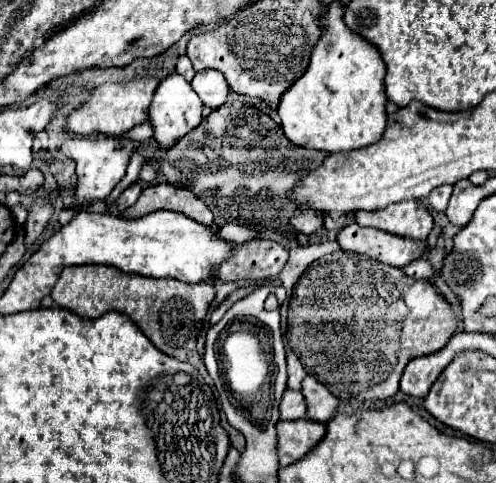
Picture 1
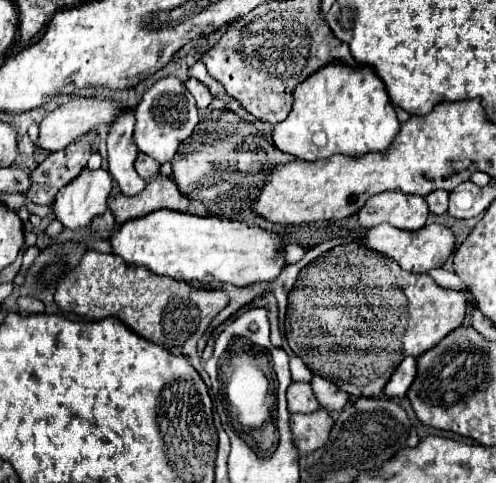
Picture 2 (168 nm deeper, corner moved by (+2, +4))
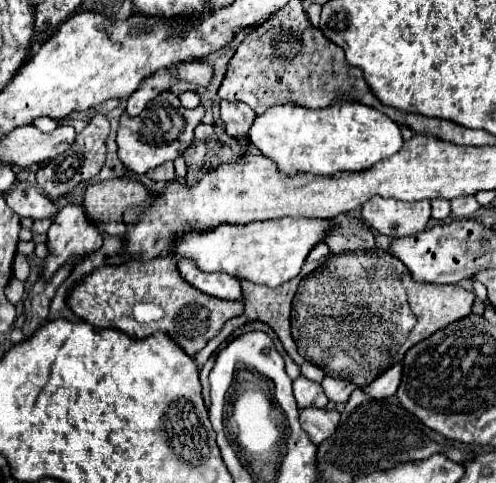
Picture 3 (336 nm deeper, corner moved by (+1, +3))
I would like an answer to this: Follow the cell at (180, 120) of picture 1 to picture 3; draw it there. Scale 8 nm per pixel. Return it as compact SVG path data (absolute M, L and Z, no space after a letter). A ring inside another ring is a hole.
M161 92L147 104L147 108L137 118L121 116L121 126L117 132L119 160L125 164L127 170L135 174L145 174L145 170L151 170L167 160L175 160L191 144L193 130L201 122L203 114L205 110L183 108L183 104L179 104L179 92Z

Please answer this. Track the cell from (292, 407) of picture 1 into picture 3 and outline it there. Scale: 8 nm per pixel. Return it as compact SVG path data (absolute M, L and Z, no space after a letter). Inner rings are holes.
M299 376L293 382L293 394L295 394L295 400L297 400L299 408L309 408L309 406L325 408L327 402L329 402L323 388L321 388L321 384L311 382L311 380L303 378L303 376Z

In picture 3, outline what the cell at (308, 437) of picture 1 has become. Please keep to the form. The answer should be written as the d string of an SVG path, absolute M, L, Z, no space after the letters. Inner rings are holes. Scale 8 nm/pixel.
M303 408L299 414L301 428L307 432L309 440L313 444L321 444L327 440L337 424L339 424L339 412L337 410L325 410L325 408Z

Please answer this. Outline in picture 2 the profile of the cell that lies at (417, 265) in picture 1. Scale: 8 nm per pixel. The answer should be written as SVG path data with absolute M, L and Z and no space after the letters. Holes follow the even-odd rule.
M438 269L438 271L430 271L428 273L438 285L442 287L448 287L448 289L458 289L458 291L468 291L468 285L456 275L456 273L450 273L446 269Z

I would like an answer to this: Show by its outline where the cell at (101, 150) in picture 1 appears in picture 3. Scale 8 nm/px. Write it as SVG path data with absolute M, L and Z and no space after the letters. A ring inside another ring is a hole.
M83 204L65 206L61 214L57 214L55 222L47 232L47 242L51 248L51 256L45 258L41 270L43 276L49 278L61 264L71 258L81 258L97 250L103 242L99 228L87 220L87 212L83 212Z

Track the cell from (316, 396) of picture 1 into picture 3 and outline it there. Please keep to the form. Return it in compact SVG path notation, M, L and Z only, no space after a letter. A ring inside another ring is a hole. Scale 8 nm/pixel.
M329 376L323 378L321 386L323 386L323 392L327 394L327 398L335 404L345 404L349 400L351 392L355 390L355 384L349 384L339 378L329 378Z

